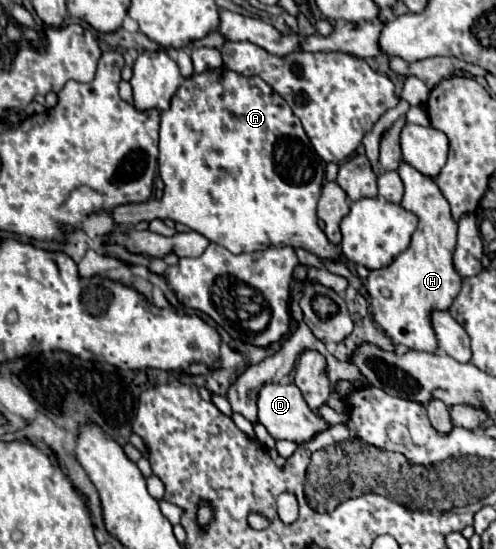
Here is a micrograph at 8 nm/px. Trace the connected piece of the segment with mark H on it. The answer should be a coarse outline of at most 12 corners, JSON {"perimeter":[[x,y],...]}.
{"perimeter":[[402,164],[400,204],[420,218],[408,250],[372,270],[372,320],[436,352],[430,322],[462,286],[458,224],[432,178]]}

